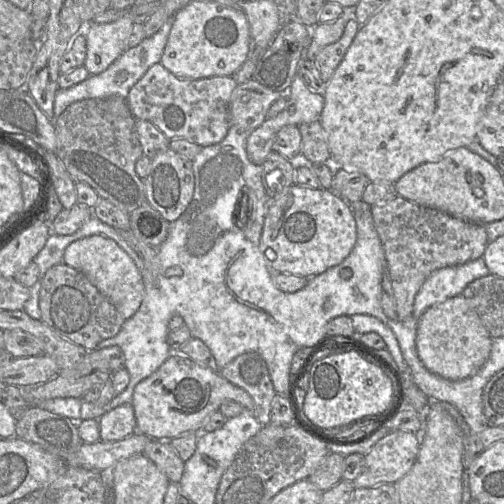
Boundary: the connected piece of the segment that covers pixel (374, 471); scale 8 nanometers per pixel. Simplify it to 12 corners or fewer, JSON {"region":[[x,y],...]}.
{"region":[[389,432],[365,454],[355,488],[396,483],[414,465],[415,433]]}

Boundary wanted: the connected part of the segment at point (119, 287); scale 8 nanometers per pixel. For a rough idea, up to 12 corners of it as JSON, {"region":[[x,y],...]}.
{"region":[[112,239],[69,244],[82,272],[127,320],[145,296],[141,272]]}

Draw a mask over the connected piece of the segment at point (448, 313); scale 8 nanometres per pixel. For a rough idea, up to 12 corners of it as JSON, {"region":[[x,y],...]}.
{"region":[[462,295],[417,323],[424,366],[449,379],[475,374],[492,337]]}

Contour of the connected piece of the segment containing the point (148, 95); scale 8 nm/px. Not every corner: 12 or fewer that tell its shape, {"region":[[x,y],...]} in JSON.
{"region":[[151,66],[130,89],[135,119],[200,147],[230,128],[232,76]]}

